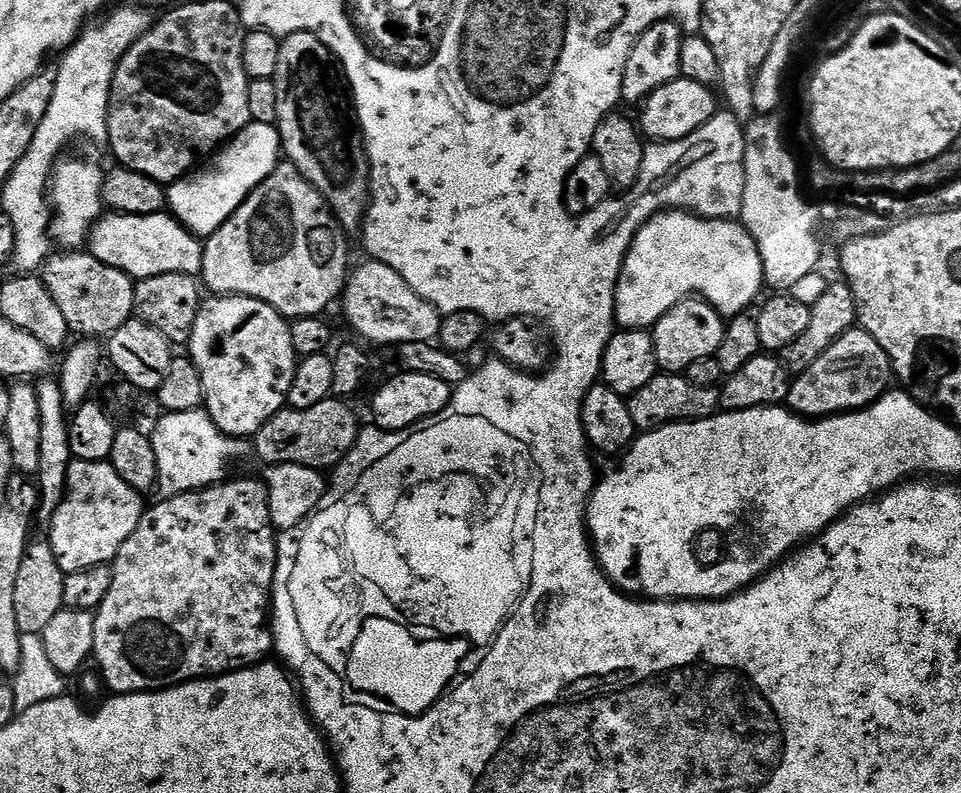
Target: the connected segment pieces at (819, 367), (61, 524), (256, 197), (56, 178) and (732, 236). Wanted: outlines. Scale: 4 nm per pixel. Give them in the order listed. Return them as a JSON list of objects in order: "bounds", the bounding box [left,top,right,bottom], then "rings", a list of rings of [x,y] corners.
[{"bounds":[786,326,892,418],"rings":[[[857,326],[851,328],[846,334],[842,334],[842,338],[835,340],[826,350],[826,354],[822,354],[822,358],[818,358],[818,362],[814,362],[814,366],[799,373],[789,383],[786,404],[796,415],[805,418],[823,418],[839,416],[842,412],[857,412],[859,408],[866,408],[885,395],[890,388],[888,380],[892,379],[892,366],[886,358],[886,350],[882,350],[882,346],[878,346],[878,342],[874,342],[874,338],[870,338],[868,332]]]},{"bounds":[46,459,146,573],"rings":[[[73,459],[68,471],[68,489],[54,518],[47,525],[46,539],[64,573],[86,570],[99,564],[111,565],[118,550],[134,534],[146,511],[145,497],[136,492],[114,470],[111,462]]]},{"bounds":[202,162,350,318],"rings":[[[281,162],[263,182],[238,206],[230,219],[204,244],[202,284],[209,293],[222,296],[249,296],[278,310],[285,318],[320,316],[323,308],[341,299],[345,281],[350,275],[348,240],[340,223],[328,208],[328,203],[304,180],[299,170]]]},{"bounds":[50,158,105,250],"rings":[[[64,158],[52,170],[50,181],[50,207],[52,214],[53,241],[64,250],[80,250],[88,243],[88,234],[93,224],[100,219],[105,211],[104,185],[105,169],[91,164],[88,160],[68,160]]]},{"bounds":[616,210,765,330],"rings":[[[669,210],[667,212],[659,212],[656,216],[649,216],[646,223],[642,225],[636,232],[636,237],[632,240],[631,246],[628,248],[627,254],[624,256],[624,265],[620,271],[620,280],[616,283],[616,324],[624,330],[648,330],[651,329],[665,314],[674,306],[678,306],[678,302],[689,298],[699,298],[708,301],[716,307],[716,311],[725,318],[739,316],[747,313],[752,303],[757,303],[756,295],[760,291],[765,291],[764,283],[764,263],[760,257],[758,246],[754,242],[754,238],[749,234],[748,229],[743,223],[737,222],[735,219],[730,220],[708,220],[704,216],[696,216],[693,212],[683,210]]]}]

